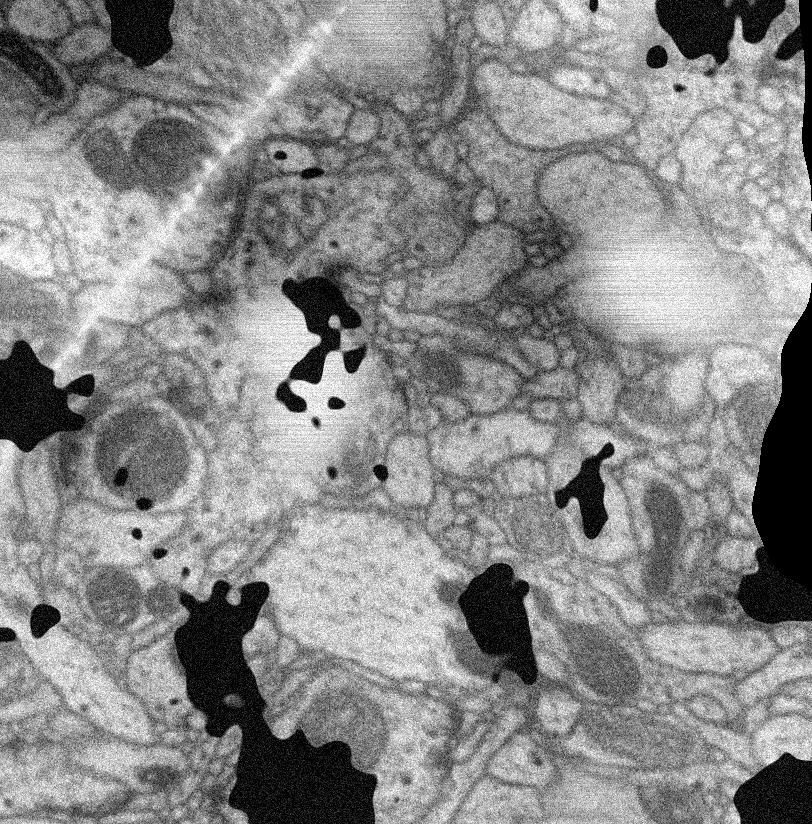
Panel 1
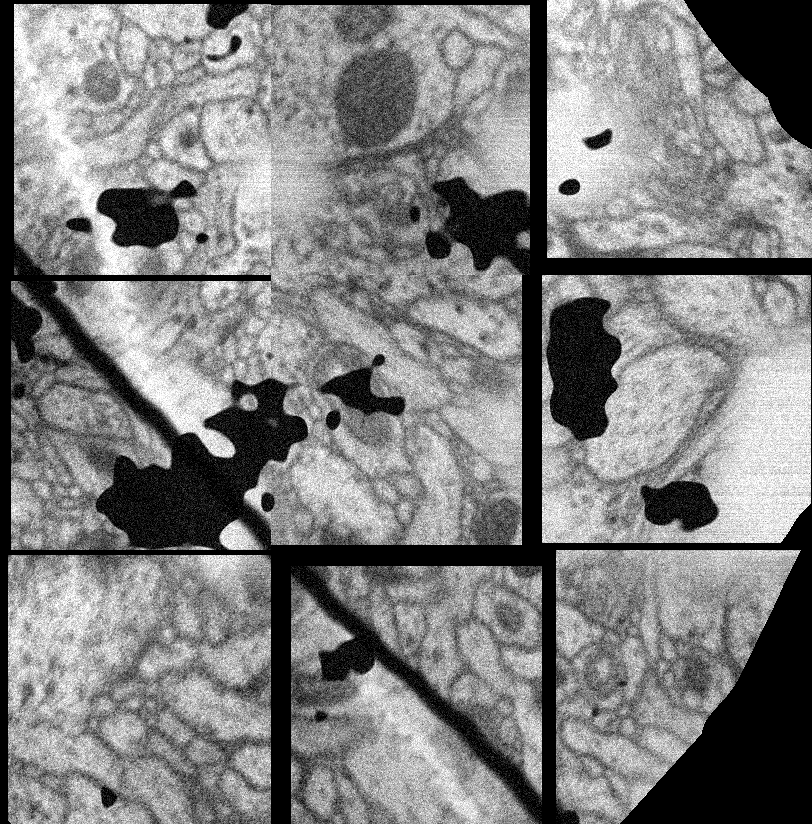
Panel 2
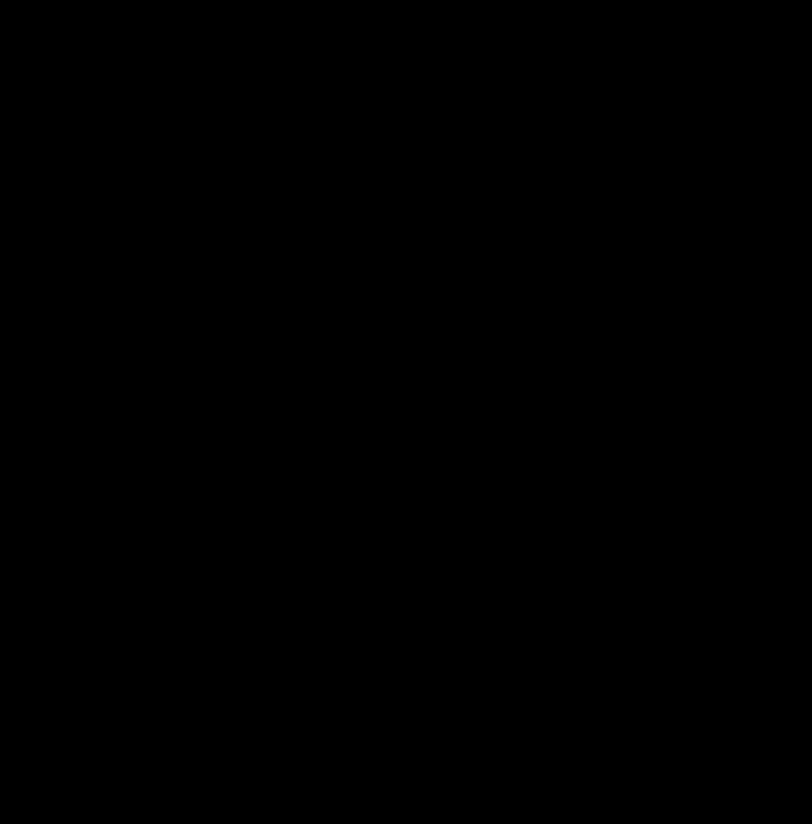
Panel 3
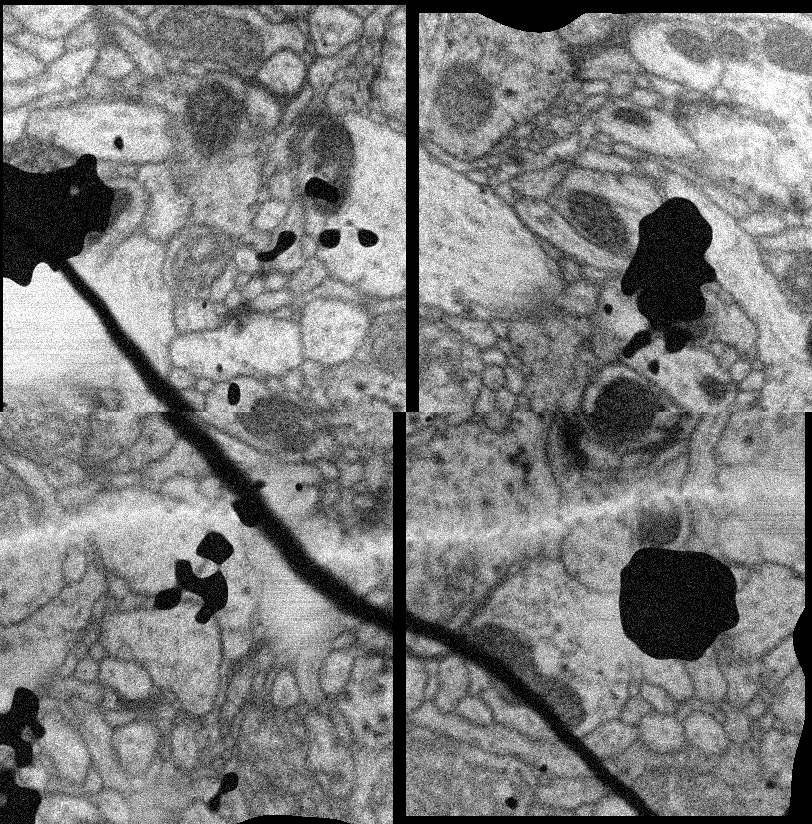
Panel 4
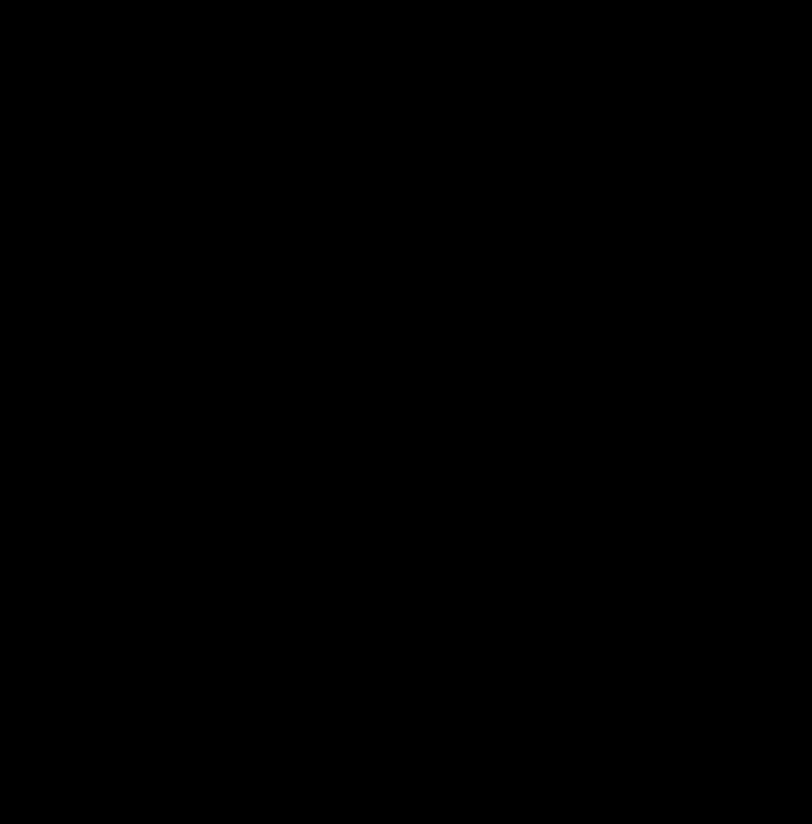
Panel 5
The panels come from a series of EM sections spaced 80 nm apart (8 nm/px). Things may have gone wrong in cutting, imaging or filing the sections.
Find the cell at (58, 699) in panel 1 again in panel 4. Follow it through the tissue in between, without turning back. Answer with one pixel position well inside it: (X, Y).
(792, 240)

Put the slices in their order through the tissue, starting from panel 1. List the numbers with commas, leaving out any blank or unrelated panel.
1, 4, 2

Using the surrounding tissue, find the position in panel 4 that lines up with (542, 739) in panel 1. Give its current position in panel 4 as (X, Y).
(304, 43)

